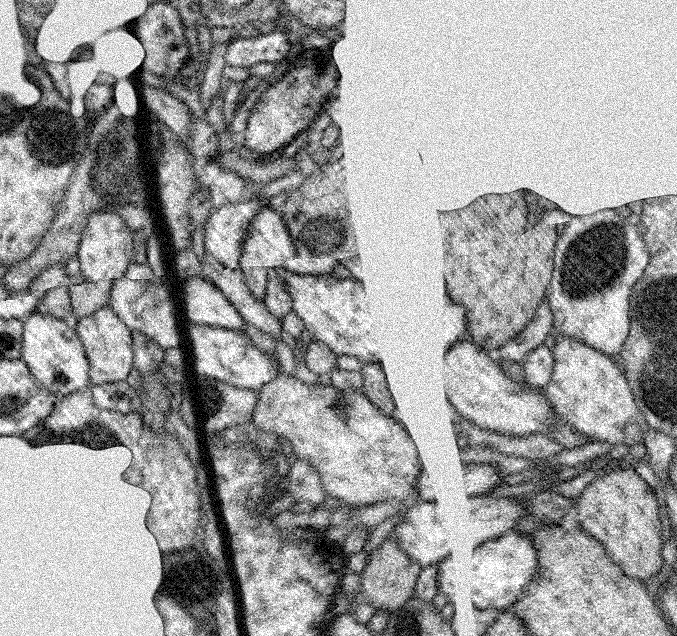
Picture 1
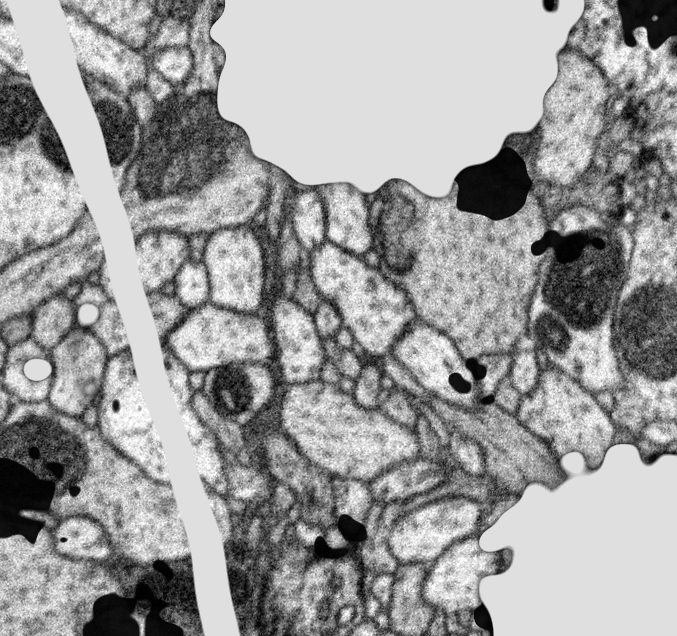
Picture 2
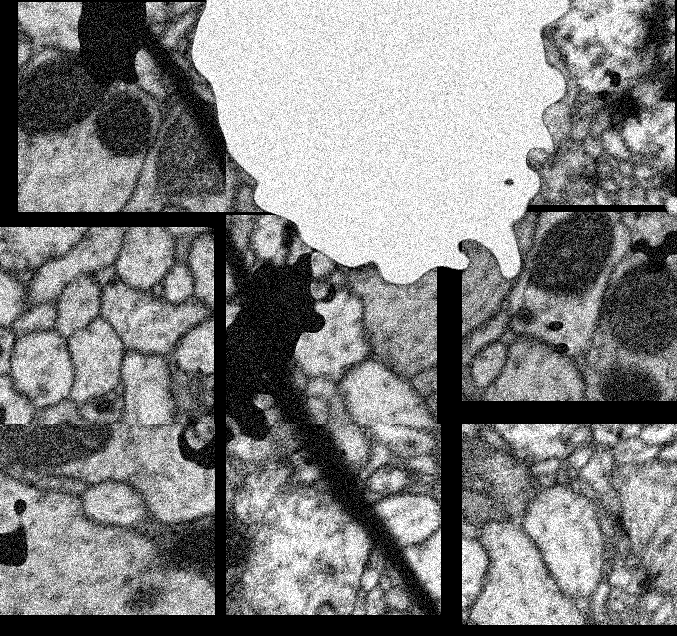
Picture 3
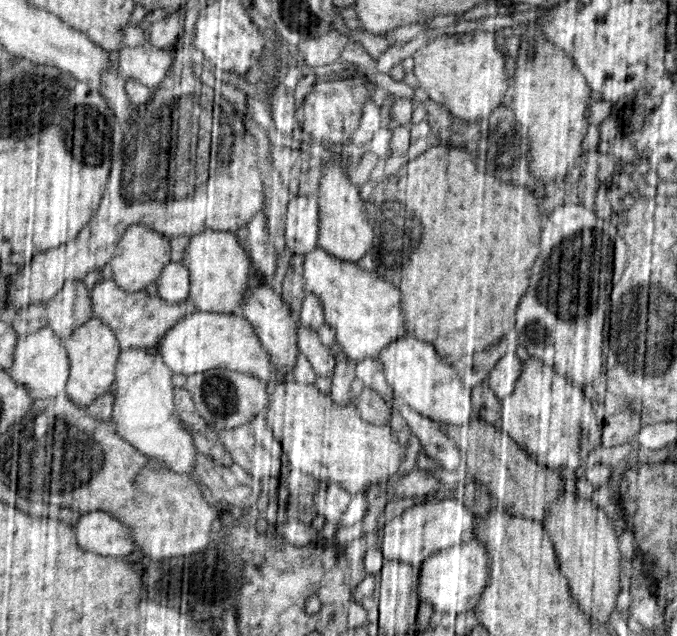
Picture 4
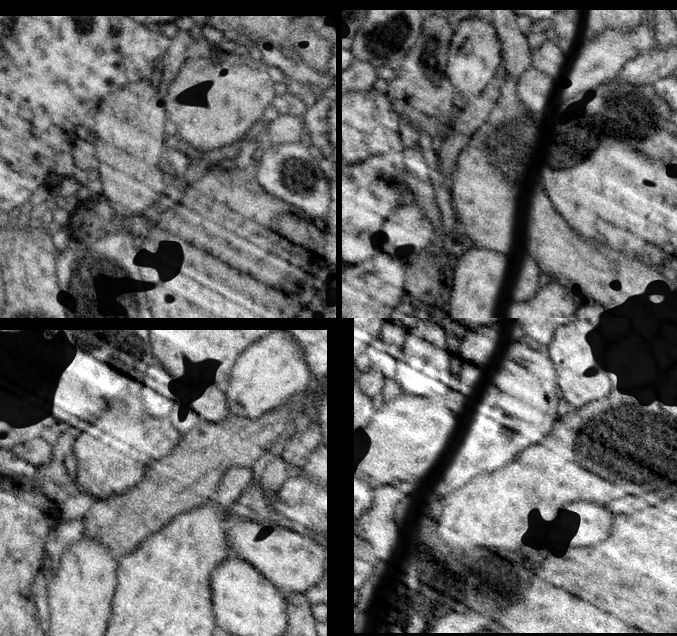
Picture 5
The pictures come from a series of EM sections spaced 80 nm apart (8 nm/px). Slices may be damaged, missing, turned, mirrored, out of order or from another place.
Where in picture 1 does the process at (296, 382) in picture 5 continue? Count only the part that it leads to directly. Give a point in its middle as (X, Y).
(469, 376)

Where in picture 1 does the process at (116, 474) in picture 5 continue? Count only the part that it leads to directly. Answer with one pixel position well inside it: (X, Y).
(592, 395)

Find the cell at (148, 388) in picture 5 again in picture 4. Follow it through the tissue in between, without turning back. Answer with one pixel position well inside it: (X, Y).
(503, 378)

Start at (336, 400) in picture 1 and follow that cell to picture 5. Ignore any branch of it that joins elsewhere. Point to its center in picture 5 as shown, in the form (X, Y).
(409, 436)

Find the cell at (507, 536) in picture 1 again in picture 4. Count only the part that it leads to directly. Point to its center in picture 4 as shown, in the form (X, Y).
(452, 580)

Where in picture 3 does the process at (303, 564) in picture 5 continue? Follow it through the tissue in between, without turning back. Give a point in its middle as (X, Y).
(403, 520)

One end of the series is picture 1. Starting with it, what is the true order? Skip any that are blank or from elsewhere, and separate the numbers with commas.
1, 3, 4, 2, 5

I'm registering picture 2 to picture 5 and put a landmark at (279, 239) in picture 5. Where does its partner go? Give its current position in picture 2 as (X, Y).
(406, 220)

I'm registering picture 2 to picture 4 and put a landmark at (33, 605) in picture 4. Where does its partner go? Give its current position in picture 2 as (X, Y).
(20, 609)

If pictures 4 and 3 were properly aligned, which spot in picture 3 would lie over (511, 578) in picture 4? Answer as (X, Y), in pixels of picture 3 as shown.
(500, 578)

